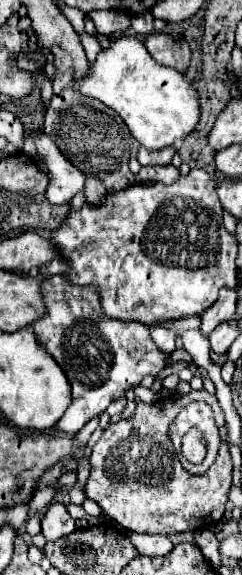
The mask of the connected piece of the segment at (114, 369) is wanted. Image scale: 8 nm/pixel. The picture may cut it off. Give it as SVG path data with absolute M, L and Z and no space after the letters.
M64 276L42 282L44 316L30 328L40 346L54 356L72 386L72 404L56 424L62 434L76 434L88 420L102 414L110 402L136 388L144 376L156 376L168 362L140 322L108 320L100 310L94 286L70 284Z

